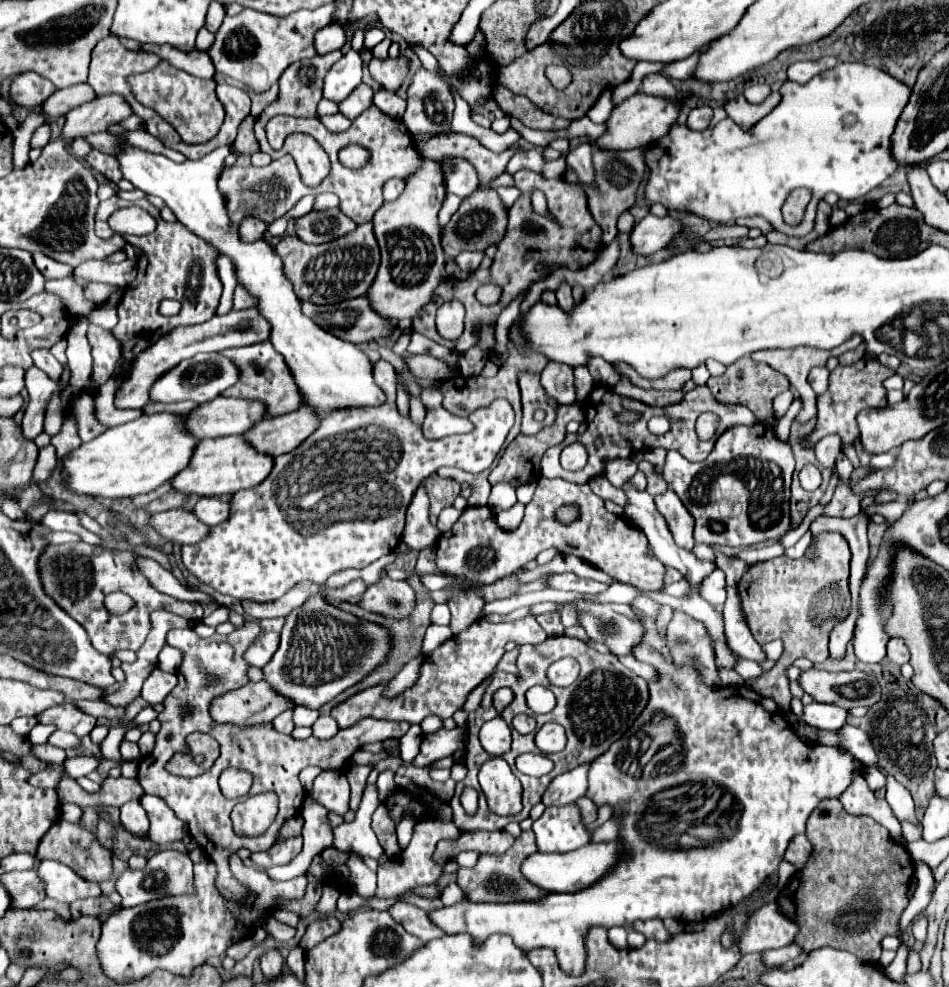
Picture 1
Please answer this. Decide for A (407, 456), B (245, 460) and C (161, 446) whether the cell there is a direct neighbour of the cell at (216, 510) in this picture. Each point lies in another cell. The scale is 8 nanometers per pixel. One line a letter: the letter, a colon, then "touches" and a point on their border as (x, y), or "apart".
A: touches (223, 520)
B: touches (210, 496)
C: apart

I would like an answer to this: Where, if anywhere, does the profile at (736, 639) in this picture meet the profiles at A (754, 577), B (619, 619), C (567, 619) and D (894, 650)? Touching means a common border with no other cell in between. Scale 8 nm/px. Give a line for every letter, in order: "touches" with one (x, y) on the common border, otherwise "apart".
A: touches (745, 618)
B: apart
C: apart
D: apart

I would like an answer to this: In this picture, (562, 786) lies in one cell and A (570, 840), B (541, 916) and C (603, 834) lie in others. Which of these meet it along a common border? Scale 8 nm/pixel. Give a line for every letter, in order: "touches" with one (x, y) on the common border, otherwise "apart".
A: touches (561, 804)
B: touches (587, 778)
C: apart

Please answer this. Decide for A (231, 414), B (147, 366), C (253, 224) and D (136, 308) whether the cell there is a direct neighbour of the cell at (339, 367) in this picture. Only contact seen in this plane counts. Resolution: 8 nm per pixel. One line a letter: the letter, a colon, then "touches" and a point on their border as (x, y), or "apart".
A: apart
B: touches (263, 319)
C: touches (248, 241)
D: touches (200, 237)

